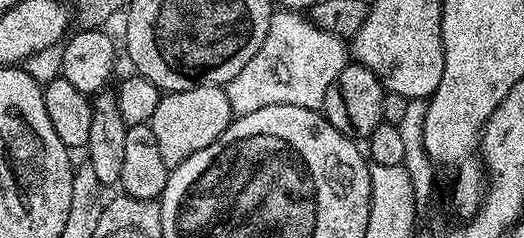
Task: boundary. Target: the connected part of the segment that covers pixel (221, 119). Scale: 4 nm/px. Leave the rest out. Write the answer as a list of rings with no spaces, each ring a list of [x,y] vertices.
[[[200,85],[196,89],[183,91],[167,91],[159,98],[156,113],[152,113],[149,124],[152,134],[160,148],[160,157],[168,168],[176,168],[192,153],[200,153],[200,149],[208,149],[224,129],[235,118],[232,105],[228,105],[228,93],[225,87],[216,85]]]

